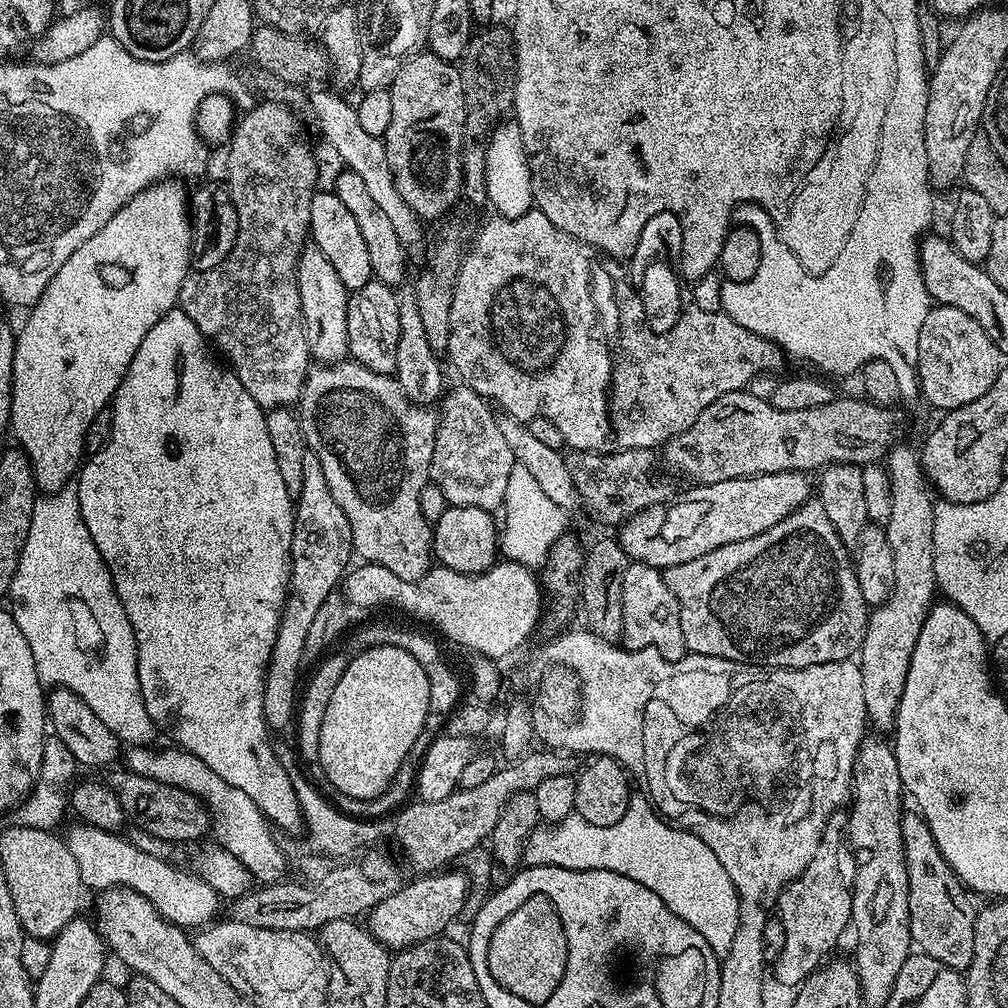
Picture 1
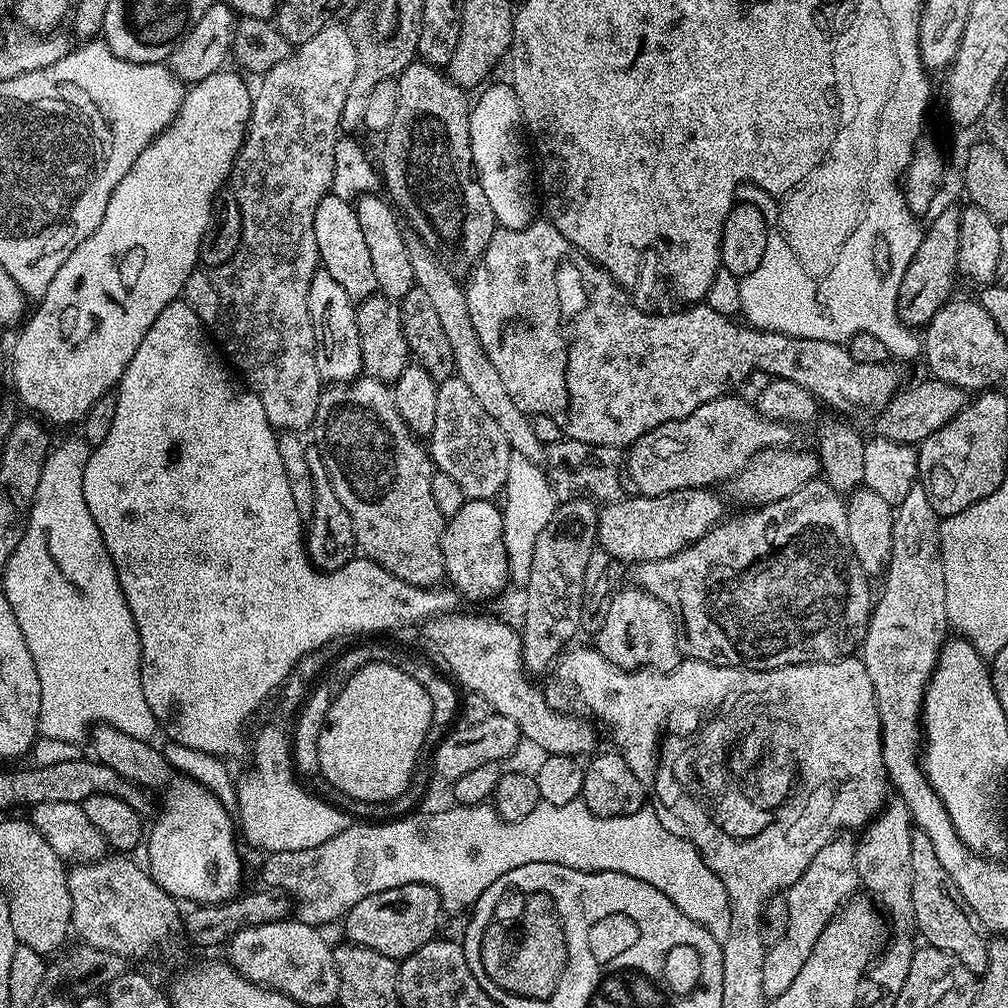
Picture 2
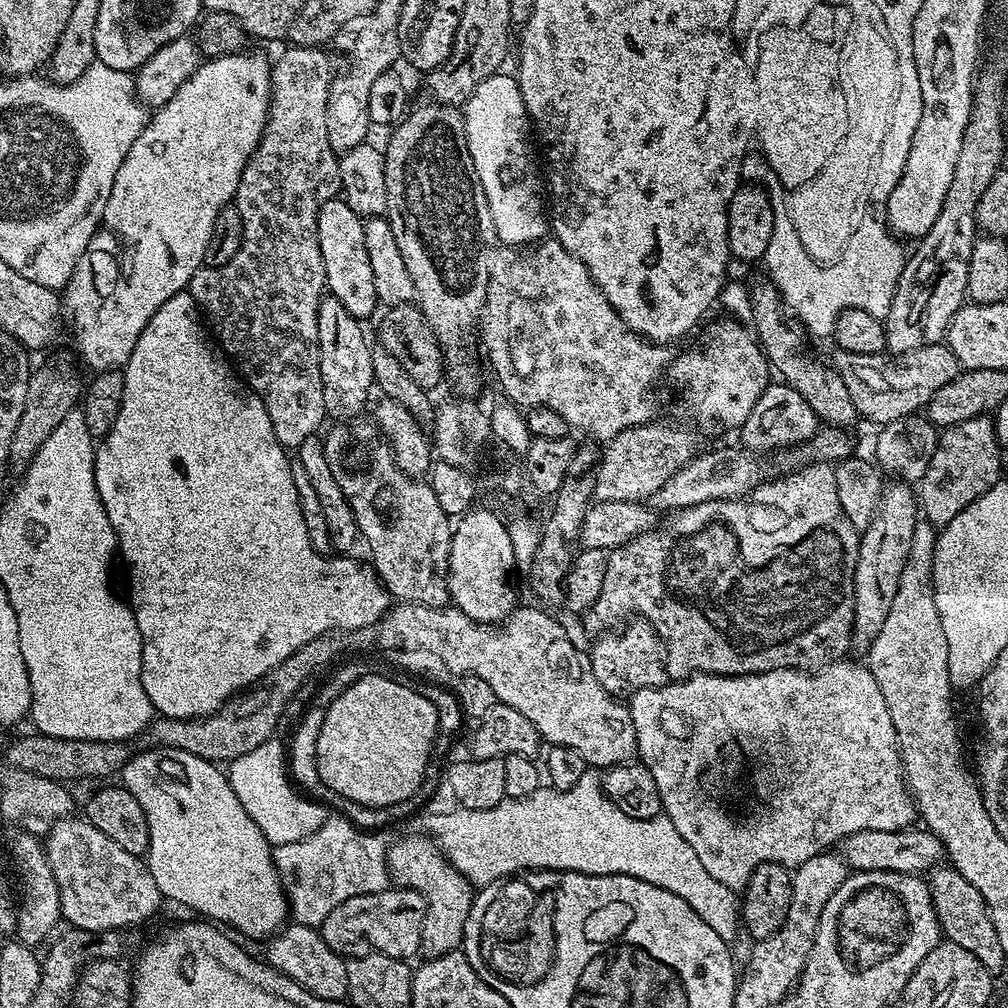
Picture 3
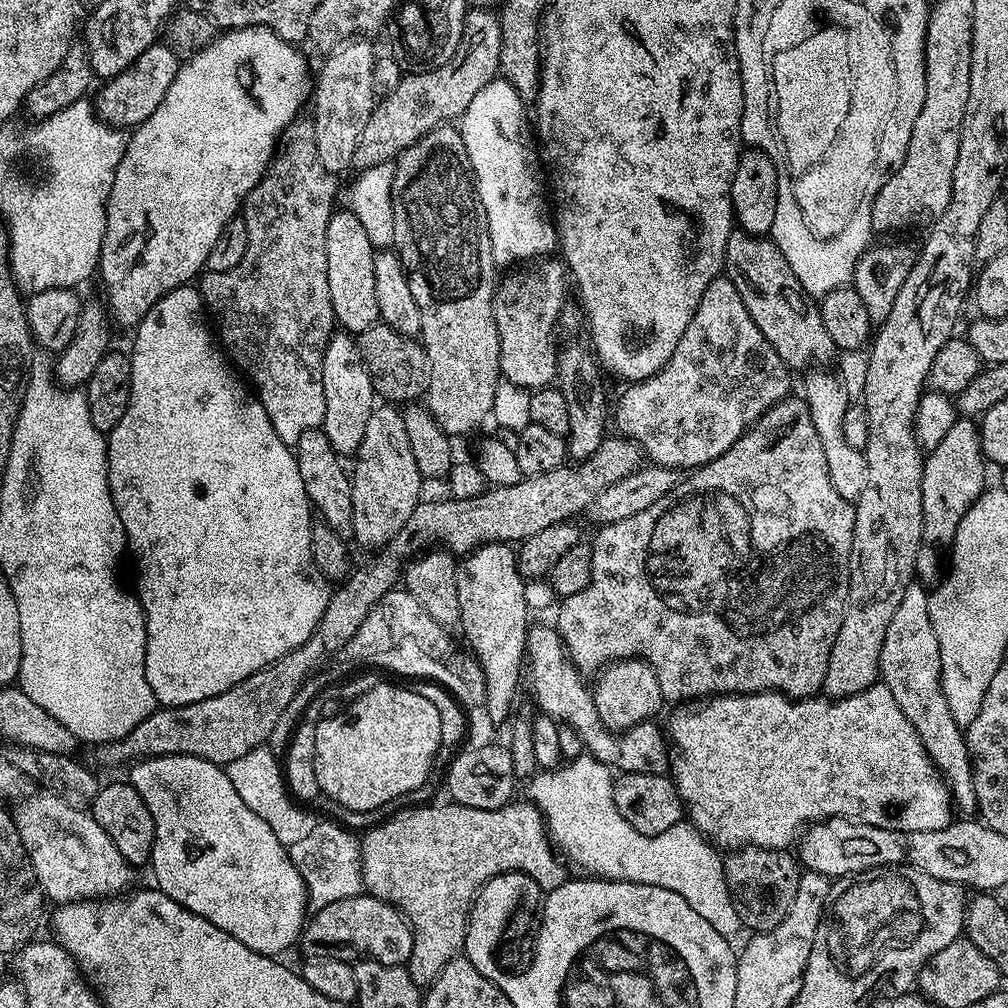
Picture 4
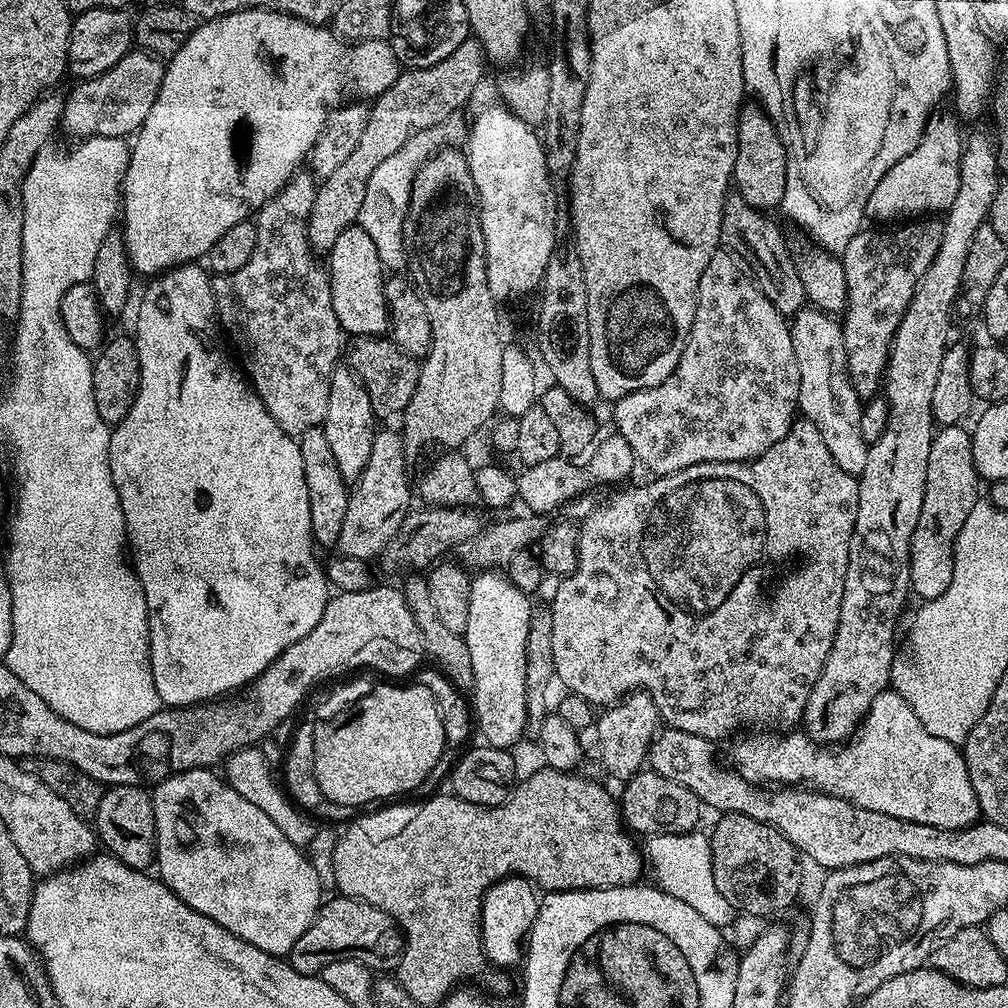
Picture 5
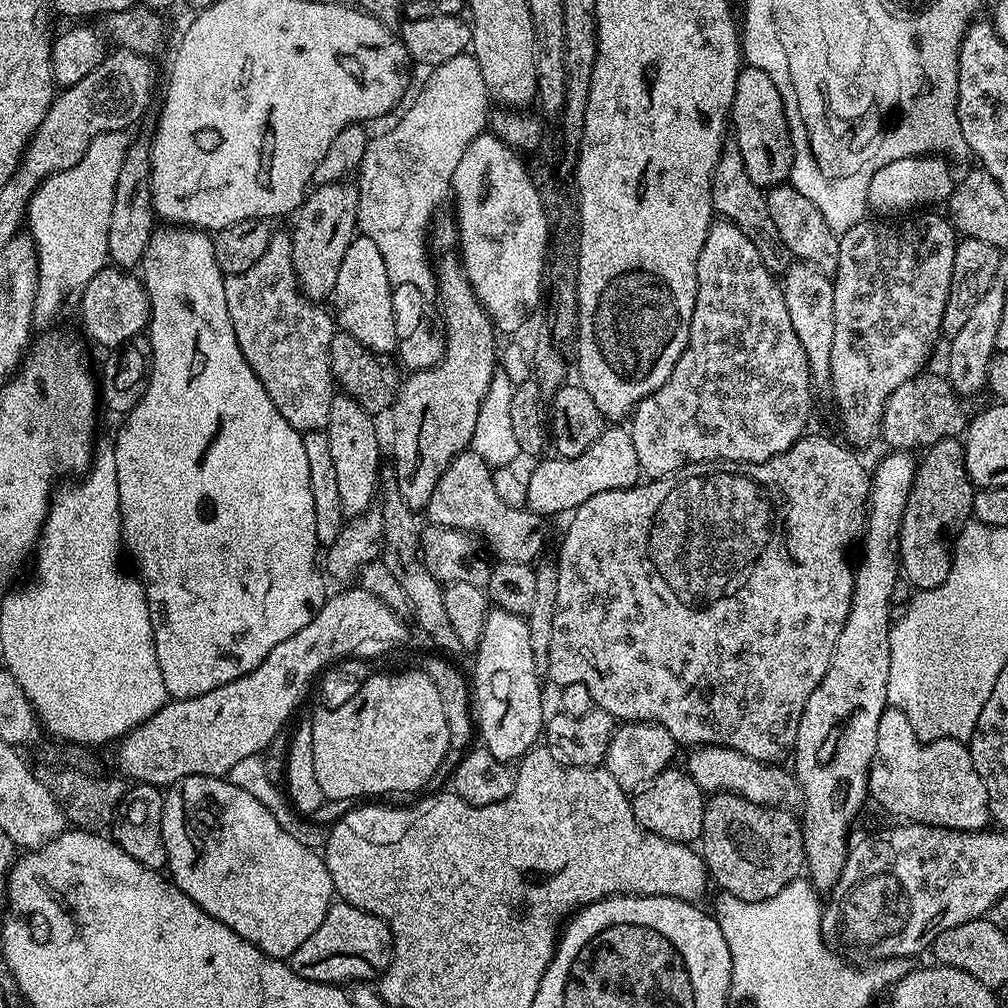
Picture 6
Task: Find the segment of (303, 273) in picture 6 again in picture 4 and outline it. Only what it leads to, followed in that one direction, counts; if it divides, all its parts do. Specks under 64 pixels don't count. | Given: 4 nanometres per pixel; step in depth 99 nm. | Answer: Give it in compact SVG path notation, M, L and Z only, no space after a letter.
M472 8L464 20L464 33L458 42L458 50L442 66L431 68L429 72L414 72L401 75L398 86L393 92L387 93L377 103L370 114L370 122L366 122L366 130L362 130L362 138L358 140L358 150L354 150L354 161L361 169L373 168L379 164L395 161L418 138L422 138L430 130L459 121L464 115L466 106L474 102L478 90L491 80L497 79L500 70L500 55L502 54L502 30L500 18L495 11L486 8Z

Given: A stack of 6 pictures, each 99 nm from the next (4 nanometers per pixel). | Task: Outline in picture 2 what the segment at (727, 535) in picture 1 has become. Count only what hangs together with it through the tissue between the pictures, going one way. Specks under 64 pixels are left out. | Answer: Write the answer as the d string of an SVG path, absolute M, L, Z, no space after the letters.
M707 487L683 488L661 496L632 494L629 500L617 498L605 503L599 509L599 519L596 521L596 539L599 547L607 552L613 561L620 563L621 560L622 563L629 564L629 566L670 558L681 552L687 544L698 542L698 538L705 536L711 528L716 527L725 519L724 504L712 492L715 491L709 490Z

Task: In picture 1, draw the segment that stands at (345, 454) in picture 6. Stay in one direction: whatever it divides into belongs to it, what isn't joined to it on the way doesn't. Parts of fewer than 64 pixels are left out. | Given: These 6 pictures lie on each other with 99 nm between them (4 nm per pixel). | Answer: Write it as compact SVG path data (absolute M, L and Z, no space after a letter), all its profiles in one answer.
M311 242L301 247L296 267L296 281L298 282L298 298L302 302L302 318L309 357L322 364L339 364L348 356L346 310L350 290L342 286L342 278L338 278L334 266L330 266L326 254L322 254L322 250L318 250L318 246Z

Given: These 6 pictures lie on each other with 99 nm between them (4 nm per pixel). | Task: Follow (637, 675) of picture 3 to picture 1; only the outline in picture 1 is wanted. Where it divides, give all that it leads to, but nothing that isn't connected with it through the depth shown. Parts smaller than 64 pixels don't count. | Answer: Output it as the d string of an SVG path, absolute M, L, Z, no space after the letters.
M629 563L622 578L622 622L618 627L624 632L622 644L629 652L643 652L653 648L669 660L685 659L678 598L674 598L659 568Z

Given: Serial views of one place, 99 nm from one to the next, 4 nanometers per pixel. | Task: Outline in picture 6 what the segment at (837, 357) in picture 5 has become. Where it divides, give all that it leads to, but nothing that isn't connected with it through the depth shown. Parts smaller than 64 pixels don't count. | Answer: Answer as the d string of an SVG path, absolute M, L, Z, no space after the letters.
M792 262L782 273L782 287L786 314L790 314L790 326L794 326L794 334L798 334L798 342L802 342L802 350L806 352L813 385L827 385L830 381L830 349L834 343L832 281L827 273L818 270L813 264Z

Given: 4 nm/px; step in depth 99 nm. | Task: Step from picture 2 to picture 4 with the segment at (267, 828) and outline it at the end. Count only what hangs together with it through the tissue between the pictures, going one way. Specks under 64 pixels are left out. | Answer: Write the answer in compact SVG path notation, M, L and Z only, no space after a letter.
M269 747L255 748L250 750L250 754L242 754L242 758L226 766L226 771L230 783L234 785L234 794L238 794L238 798L242 798L242 802L246 802L246 806L250 806L250 810L254 810L254 814L258 814L258 818L274 830L278 842L285 846L292 845L314 829L317 817L307 807L297 803L289 792L281 761Z

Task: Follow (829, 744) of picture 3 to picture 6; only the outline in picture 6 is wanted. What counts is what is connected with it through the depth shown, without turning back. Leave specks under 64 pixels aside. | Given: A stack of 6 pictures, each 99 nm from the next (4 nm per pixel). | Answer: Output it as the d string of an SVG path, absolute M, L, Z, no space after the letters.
M891 706L885 708L882 722L878 722L878 746L872 769L868 772L868 794L888 812L900 812L904 822L923 822L939 828L957 828L959 832L979 832L992 820L990 802L978 770L974 770L968 744L958 740L918 740L906 722L906 714Z

